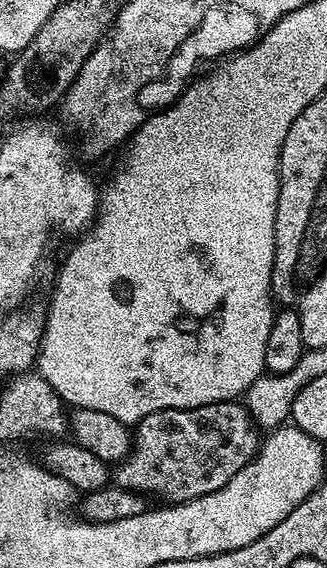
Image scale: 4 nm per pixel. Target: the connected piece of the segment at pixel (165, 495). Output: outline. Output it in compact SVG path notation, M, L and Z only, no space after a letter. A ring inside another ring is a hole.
M224 399L213 405L191 407L185 410L158 410L143 418L133 431L130 453L116 468L116 486L138 491L147 497L159 497L162 502L174 505L200 499L221 489L234 476L244 472L248 462L257 453L261 439L246 406Z

